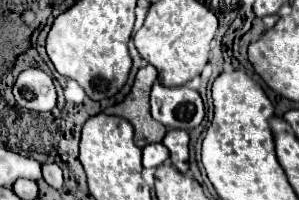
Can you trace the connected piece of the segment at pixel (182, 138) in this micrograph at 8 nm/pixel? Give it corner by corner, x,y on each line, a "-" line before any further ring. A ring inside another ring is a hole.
170,130
162,144
170,150
170,160
172,164
180,170
180,172
186,172
188,170
188,132
176,132
176,130

